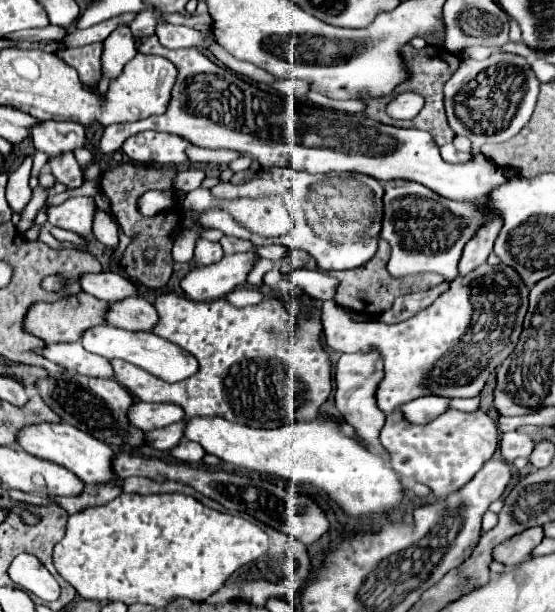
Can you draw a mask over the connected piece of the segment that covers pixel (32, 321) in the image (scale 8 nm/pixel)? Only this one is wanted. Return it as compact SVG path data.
M79 293L71 299L61 299L57 303L37 303L29 309L25 317L25 331L33 333L45 343L73 343L81 339L83 331L103 325L107 311L109 311L109 303L87 293Z

